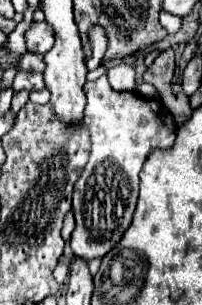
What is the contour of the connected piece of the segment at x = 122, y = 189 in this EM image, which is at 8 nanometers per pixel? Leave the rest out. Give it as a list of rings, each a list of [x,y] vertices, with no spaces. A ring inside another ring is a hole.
[[[105,76],[97,78],[95,82],[87,82],[85,96],[87,96],[87,106],[85,106],[83,124],[91,132],[91,158],[83,174],[75,182],[75,190],[73,190],[73,214],[75,214],[77,224],[71,234],[71,248],[75,256],[83,260],[91,260],[91,258],[105,256],[105,252],[109,252],[121,240],[125,228],[129,228],[133,212],[135,212],[135,204],[137,204],[137,194],[139,194],[139,172],[147,156],[155,148],[173,146],[175,124],[173,124],[169,110],[159,100],[153,100],[153,98],[149,100],[133,92],[115,92],[111,90]]]

